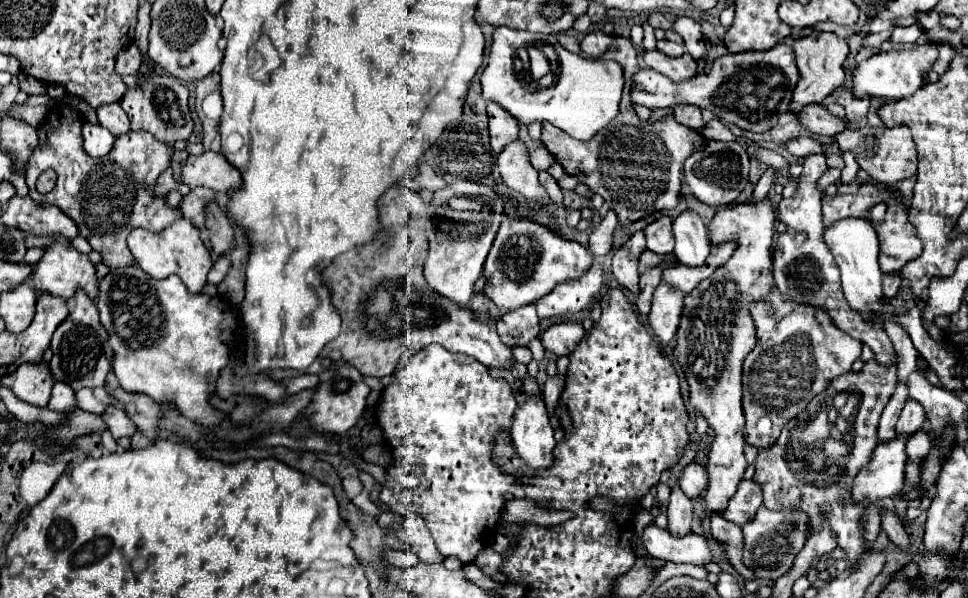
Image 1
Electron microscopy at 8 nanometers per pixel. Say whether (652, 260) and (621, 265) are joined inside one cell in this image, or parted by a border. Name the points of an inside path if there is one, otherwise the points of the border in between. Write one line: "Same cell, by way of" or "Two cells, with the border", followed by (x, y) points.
Two cells, with the border (639, 274), (639, 271), (637, 270), (638, 259), (647, 248)

